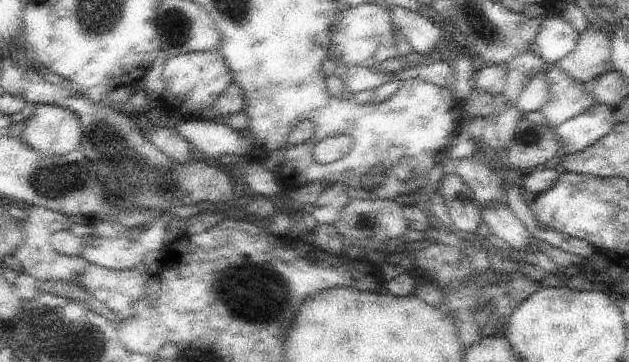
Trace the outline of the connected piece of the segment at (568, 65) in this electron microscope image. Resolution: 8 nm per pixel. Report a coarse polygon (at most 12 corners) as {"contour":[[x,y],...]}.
{"contour":[[593,25],[559,65],[589,85],[607,71],[611,37]]}

